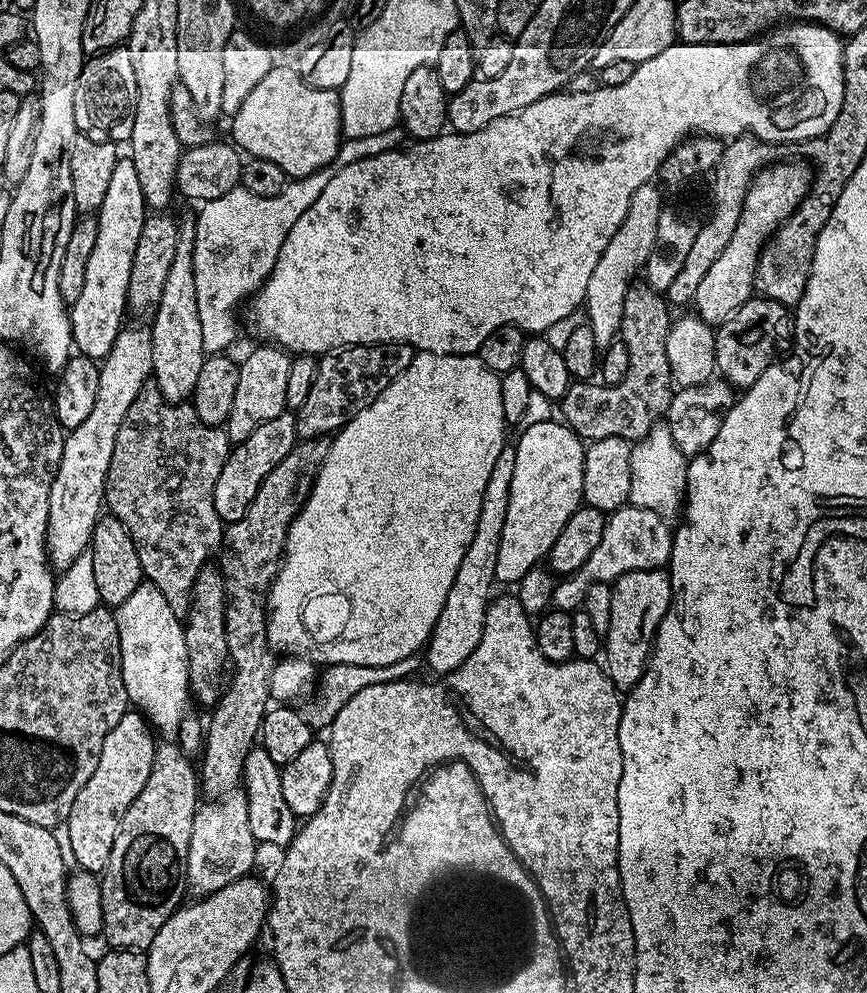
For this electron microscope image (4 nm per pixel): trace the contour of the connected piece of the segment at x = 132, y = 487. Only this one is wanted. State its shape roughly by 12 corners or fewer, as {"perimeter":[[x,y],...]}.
{"perimeter":[[149,382],[104,479],[179,618],[224,541],[223,427]]}

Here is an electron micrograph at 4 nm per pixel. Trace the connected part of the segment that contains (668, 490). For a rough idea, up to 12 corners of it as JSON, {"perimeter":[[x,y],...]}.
{"perimeter":[[667,423],[632,444],[628,504],[681,515],[688,461]]}

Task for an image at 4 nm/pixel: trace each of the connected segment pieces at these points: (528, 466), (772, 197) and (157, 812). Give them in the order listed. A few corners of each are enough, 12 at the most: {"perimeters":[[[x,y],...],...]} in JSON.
{"perimeters":[[[551,418],[515,441],[494,574],[516,586],[582,507],[585,441]],[[800,160],[755,173],[695,315],[724,324],[753,299],[769,236],[812,188]],[[156,749],[100,880],[102,936],[146,950],[186,900],[198,772]]]}

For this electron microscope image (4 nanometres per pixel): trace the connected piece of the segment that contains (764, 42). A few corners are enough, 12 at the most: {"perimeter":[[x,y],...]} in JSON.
{"perimeter":[[784,22],[337,167],[259,339],[547,333],[693,134],[825,136]]}

